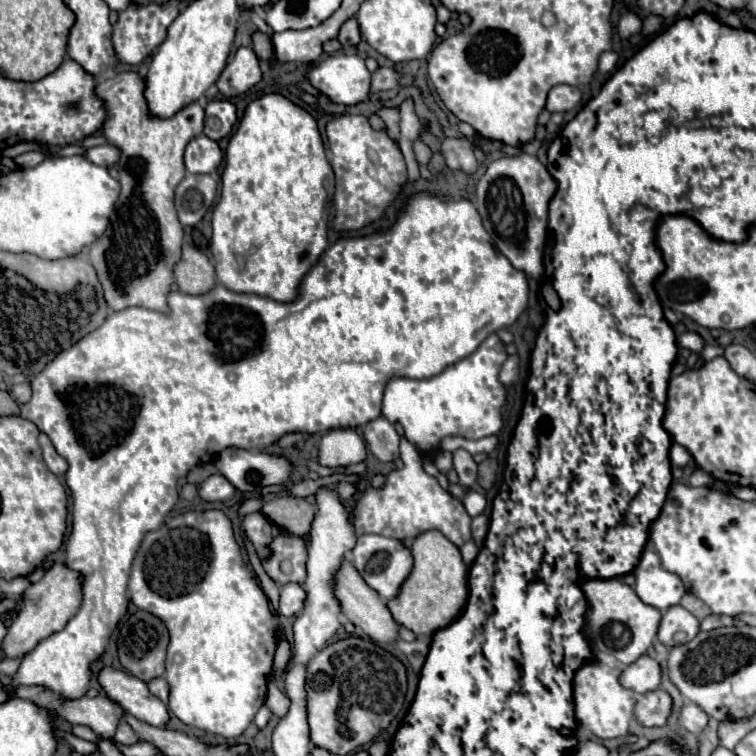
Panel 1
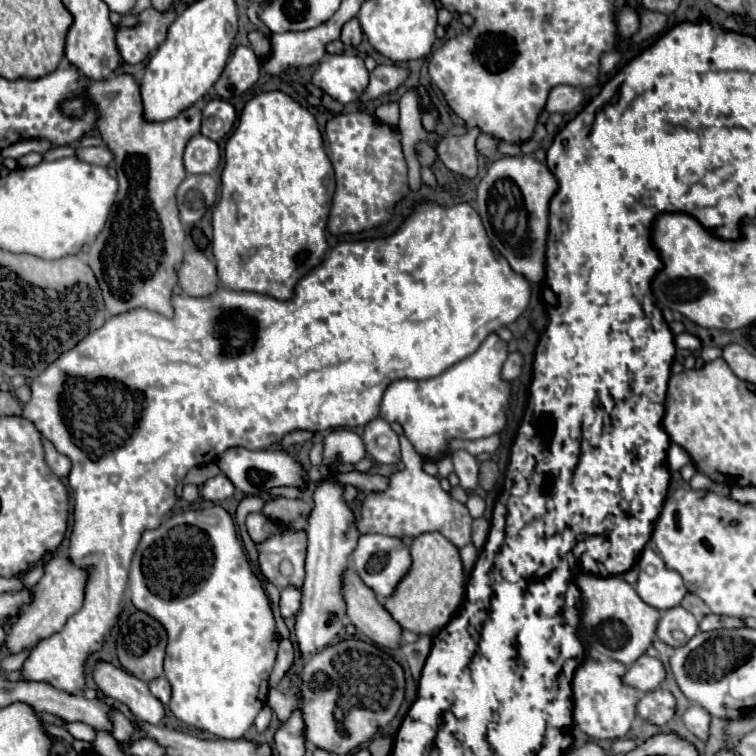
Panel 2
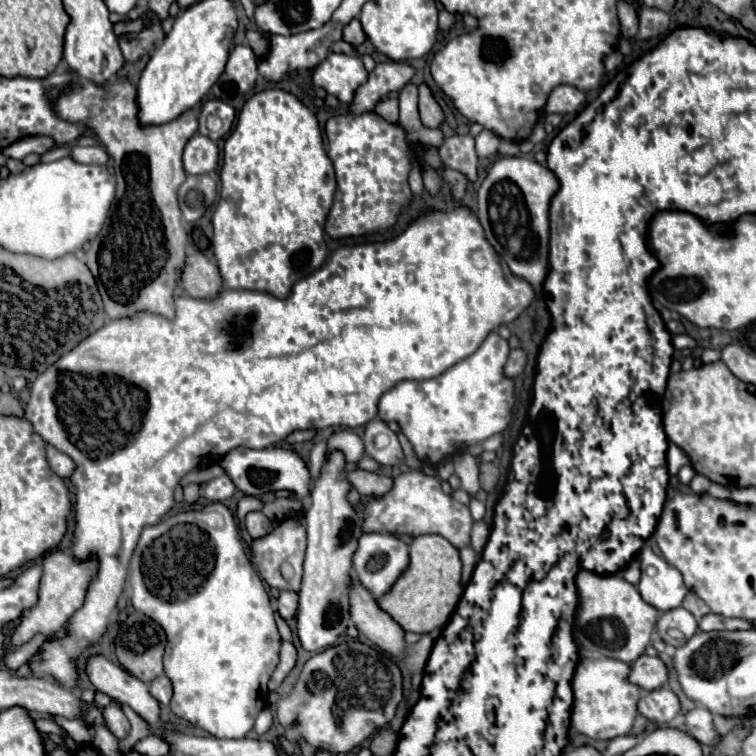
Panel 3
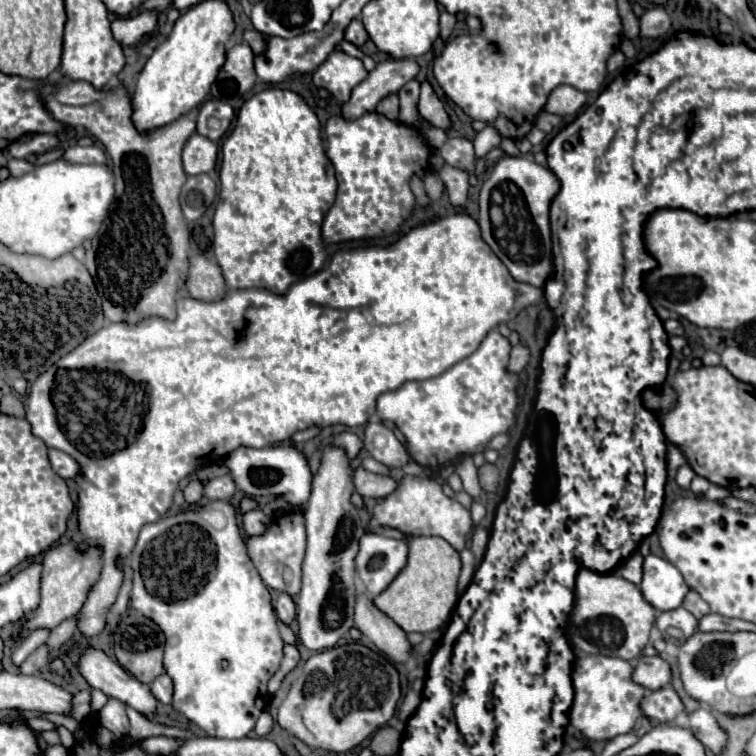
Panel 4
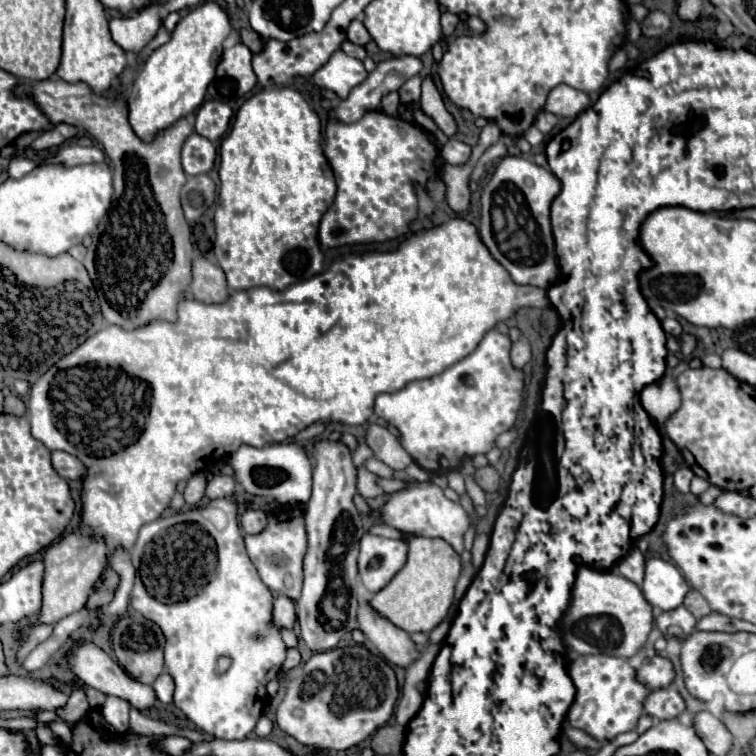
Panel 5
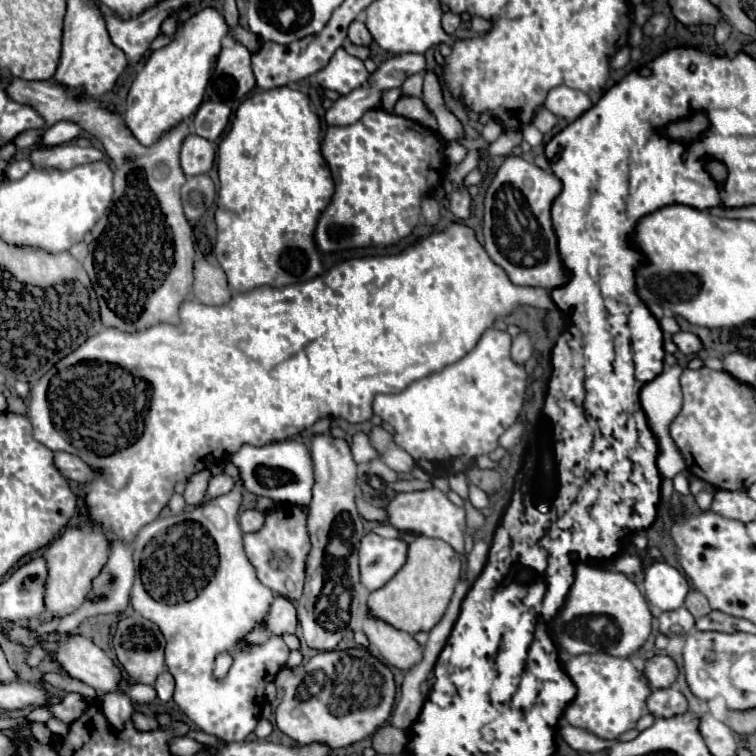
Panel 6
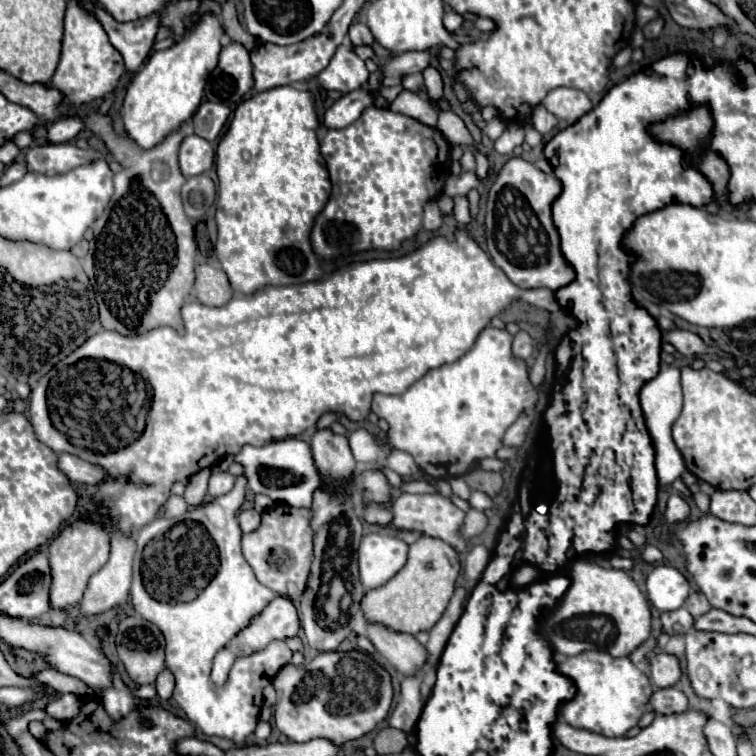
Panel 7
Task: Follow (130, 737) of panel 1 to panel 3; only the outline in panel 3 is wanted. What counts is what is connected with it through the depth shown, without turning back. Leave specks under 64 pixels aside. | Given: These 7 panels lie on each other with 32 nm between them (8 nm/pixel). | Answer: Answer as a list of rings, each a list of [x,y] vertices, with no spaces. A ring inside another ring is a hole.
[[[114,702],[104,708],[104,718],[106,718],[108,730],[110,730],[118,740],[122,740],[122,738],[128,736],[128,732],[130,732],[130,722],[128,722],[128,718],[124,716],[124,712],[122,712]]]

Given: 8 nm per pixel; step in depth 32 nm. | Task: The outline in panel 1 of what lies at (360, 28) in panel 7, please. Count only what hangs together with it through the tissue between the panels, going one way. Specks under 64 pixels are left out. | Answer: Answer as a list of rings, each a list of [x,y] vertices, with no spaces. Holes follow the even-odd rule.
[[[348,18],[342,24],[340,34],[338,34],[338,40],[340,40],[342,46],[356,46],[360,42],[360,28],[358,28],[356,18]]]

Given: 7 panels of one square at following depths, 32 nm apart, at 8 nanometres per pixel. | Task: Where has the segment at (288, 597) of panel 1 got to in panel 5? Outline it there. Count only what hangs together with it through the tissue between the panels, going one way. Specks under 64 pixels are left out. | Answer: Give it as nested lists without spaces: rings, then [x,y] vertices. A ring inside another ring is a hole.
[[[278,596],[274,600],[274,624],[278,628],[288,628],[292,630],[296,622],[296,610],[294,610],[294,602],[288,596]]]

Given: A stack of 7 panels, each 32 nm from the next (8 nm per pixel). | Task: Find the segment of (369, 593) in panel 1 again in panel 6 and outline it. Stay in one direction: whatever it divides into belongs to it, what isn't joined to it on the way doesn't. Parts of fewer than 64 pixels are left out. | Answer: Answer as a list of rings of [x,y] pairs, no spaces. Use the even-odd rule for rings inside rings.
[[[364,612],[362,628],[370,644],[370,653],[388,667],[396,666],[400,670],[410,670],[416,662],[420,662],[422,648],[408,632],[396,630],[392,624],[378,620],[368,612]]]

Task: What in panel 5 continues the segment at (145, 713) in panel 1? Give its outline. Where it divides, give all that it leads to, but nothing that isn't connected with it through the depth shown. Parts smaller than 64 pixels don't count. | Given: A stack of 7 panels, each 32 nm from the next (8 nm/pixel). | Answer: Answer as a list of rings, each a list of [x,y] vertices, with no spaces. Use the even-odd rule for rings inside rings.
[[[92,642],[76,644],[76,652],[74,652],[74,656],[68,658],[68,662],[70,662],[70,668],[74,670],[74,674],[78,678],[82,678],[88,686],[92,686],[92,688],[96,688],[108,696],[112,694],[112,696],[118,696],[122,700],[128,700],[130,706],[136,710],[150,710],[156,702],[156,694],[154,694],[152,686],[146,686],[146,684],[134,680],[132,676],[128,676],[116,662],[110,660],[110,656],[104,650],[100,650]]]

